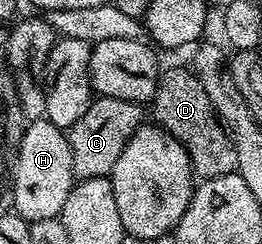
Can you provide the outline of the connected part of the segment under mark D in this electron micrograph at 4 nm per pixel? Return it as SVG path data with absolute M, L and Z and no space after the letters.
M174 66L171 70L163 69L158 76L158 87L152 99L153 106L153 121L163 130L167 130L185 148L190 157L190 166L199 179L215 178L237 171L236 148L232 144L232 140L226 135L225 128L219 124L218 113L212 108L212 100L208 100L208 96L193 69L186 67L185 70L182 66Z

